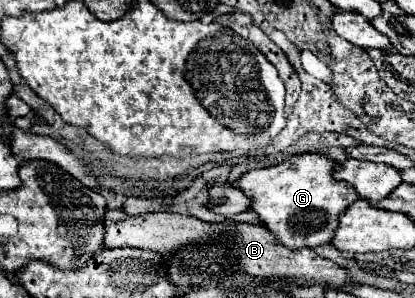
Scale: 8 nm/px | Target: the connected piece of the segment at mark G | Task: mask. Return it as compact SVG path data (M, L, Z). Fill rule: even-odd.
M306 152L306 154L290 156L278 166L248 170L232 186L242 190L248 196L250 208L258 214L258 220L276 236L276 240L282 246L294 248L294 250L296 248L316 248L316 246L330 242L330 238L334 236L334 230L338 226L340 212L344 212L352 202L358 200L358 194L354 192L354 188L350 184L342 184L342 182L334 180L332 166L334 166L334 162L330 158L326 158L322 154Z

